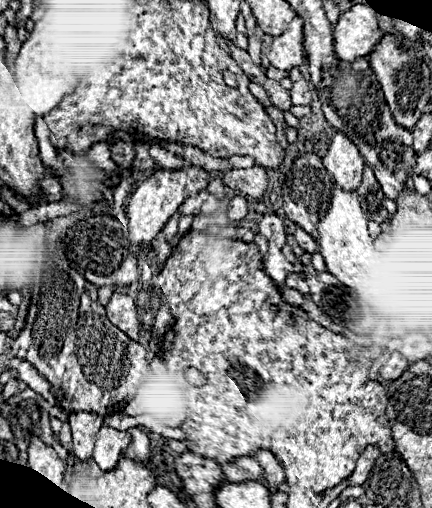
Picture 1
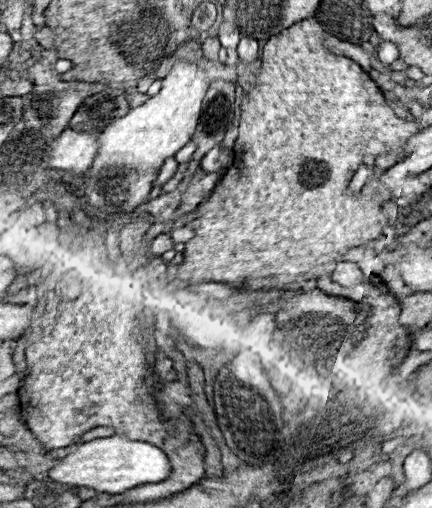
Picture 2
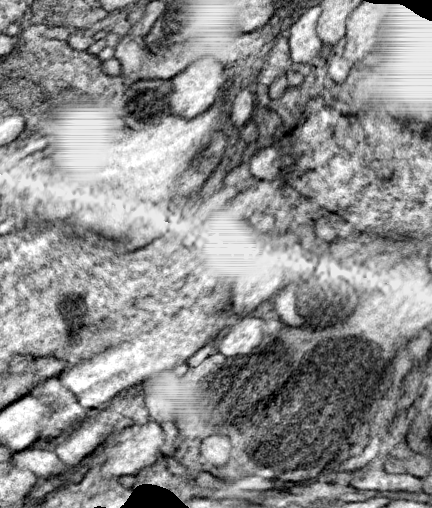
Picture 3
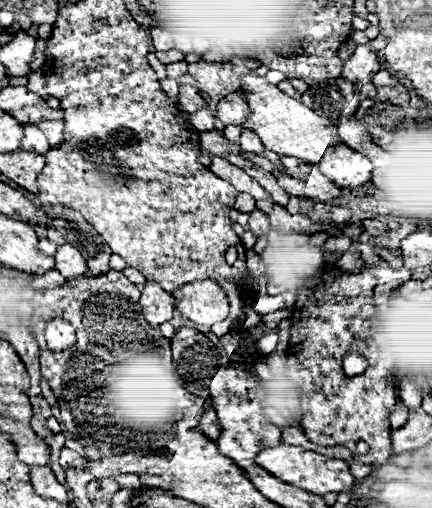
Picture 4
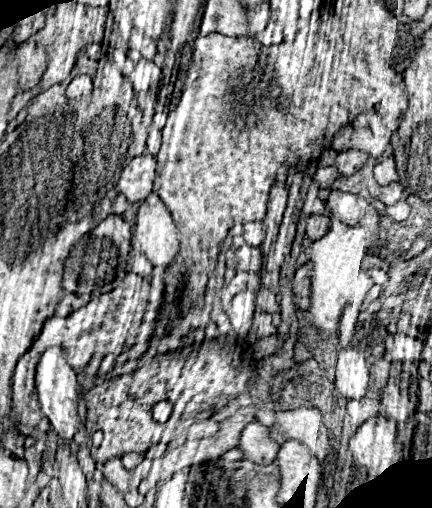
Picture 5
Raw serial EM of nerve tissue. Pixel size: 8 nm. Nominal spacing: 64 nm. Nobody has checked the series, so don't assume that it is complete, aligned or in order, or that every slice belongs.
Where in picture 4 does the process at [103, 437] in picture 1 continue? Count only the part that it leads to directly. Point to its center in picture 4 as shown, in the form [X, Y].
[14, 244]

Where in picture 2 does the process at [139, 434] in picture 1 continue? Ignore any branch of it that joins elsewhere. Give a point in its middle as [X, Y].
[424, 233]

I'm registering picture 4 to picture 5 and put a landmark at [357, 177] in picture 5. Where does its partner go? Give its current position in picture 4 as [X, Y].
[203, 93]

